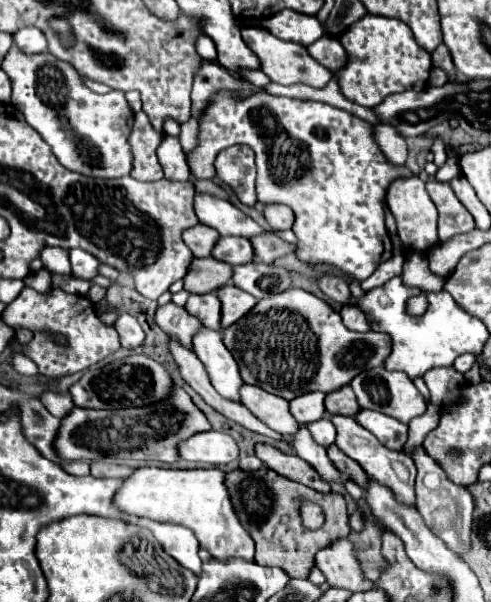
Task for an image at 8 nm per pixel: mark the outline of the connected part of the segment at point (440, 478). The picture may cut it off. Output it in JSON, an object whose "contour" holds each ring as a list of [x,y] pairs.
{"contour":[[[417,448],[413,454],[417,466],[417,512],[423,516],[427,528],[437,534],[453,552],[465,554],[471,548],[471,522],[473,522],[473,498],[465,486],[451,482],[445,470],[427,456],[423,448]]]}

